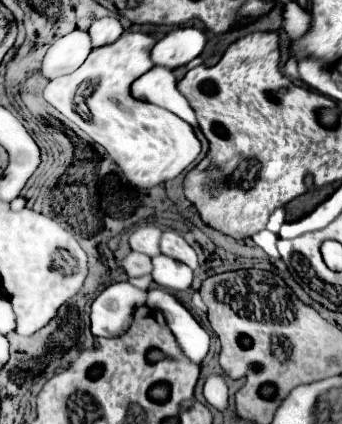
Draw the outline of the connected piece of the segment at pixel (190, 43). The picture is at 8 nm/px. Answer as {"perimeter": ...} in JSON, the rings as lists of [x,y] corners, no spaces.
{"perimeter":[[[180,27],[170,31],[152,49],[152,61],[156,65],[176,69],[190,63],[206,47],[206,33],[196,27]]]}

